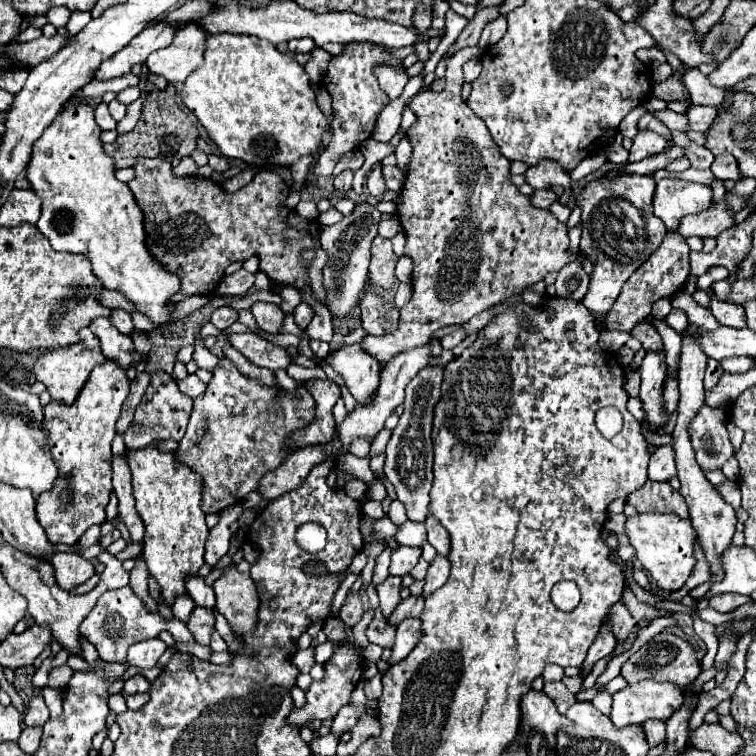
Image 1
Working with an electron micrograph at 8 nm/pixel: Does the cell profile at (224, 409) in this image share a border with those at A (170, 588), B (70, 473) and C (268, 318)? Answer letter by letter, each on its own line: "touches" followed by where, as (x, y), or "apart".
A: touches (199, 475)
B: apart
C: apart

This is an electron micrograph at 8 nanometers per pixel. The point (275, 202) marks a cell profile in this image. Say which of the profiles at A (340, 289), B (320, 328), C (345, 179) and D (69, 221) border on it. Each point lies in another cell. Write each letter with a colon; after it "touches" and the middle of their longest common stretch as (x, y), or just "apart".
A: touches (325, 264)
B: touches (313, 296)
C: apart
D: touches (147, 246)

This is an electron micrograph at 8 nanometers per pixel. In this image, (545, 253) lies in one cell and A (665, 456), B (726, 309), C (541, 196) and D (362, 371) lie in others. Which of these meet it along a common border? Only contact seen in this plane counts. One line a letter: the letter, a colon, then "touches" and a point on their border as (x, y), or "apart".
A: apart
B: apart
C: touches (535, 206)
D: touches (370, 354)

